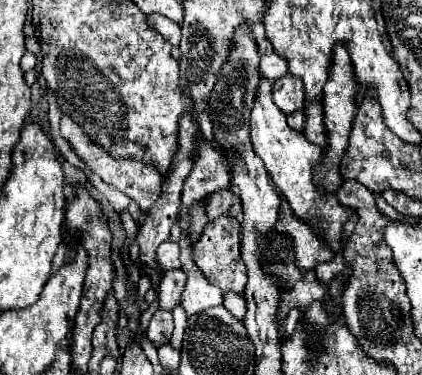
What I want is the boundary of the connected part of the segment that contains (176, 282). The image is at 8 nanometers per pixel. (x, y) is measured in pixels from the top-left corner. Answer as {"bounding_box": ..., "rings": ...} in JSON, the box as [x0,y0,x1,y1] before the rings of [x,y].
{"bounding_box":[158,269,186,311],"rings":[[[182,269],[166,271],[158,285],[158,307],[164,311],[174,311],[180,303],[180,295],[186,285],[186,273]]]}

